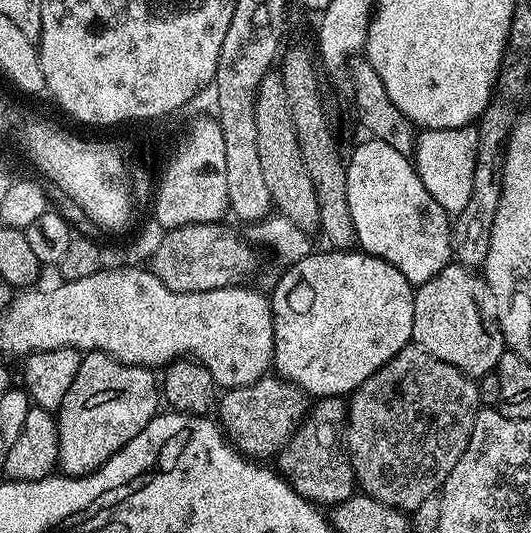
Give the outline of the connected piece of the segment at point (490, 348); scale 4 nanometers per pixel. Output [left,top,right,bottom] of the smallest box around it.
[412,263,505,379]

